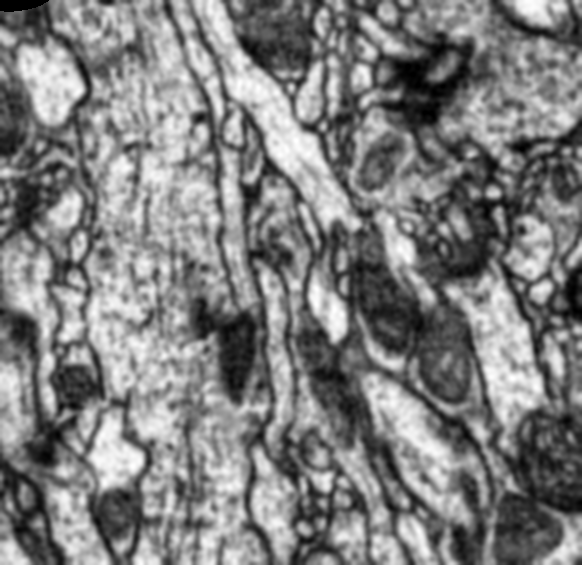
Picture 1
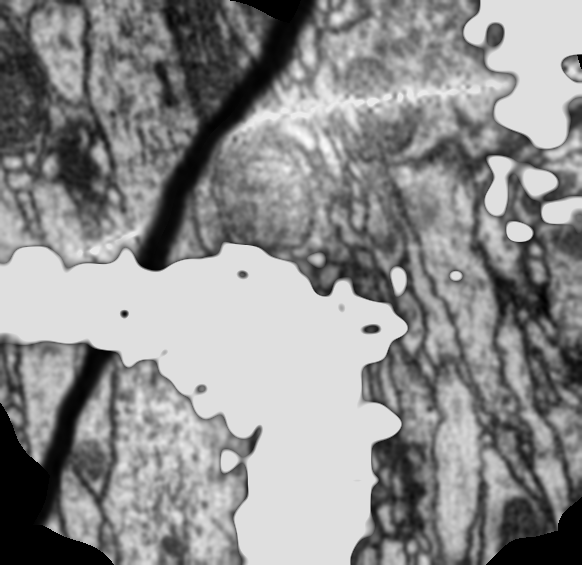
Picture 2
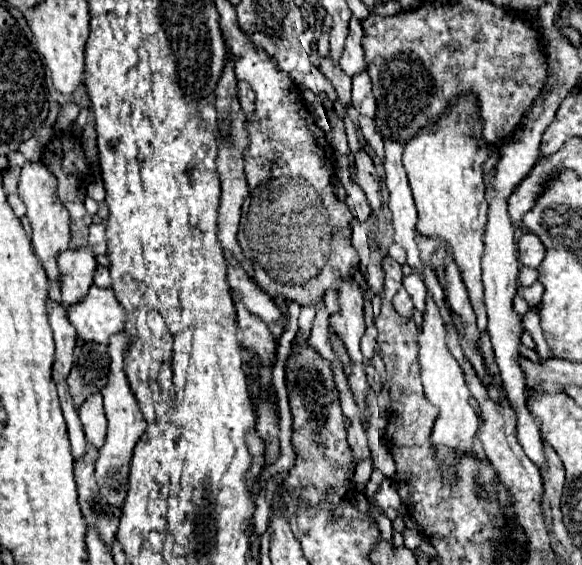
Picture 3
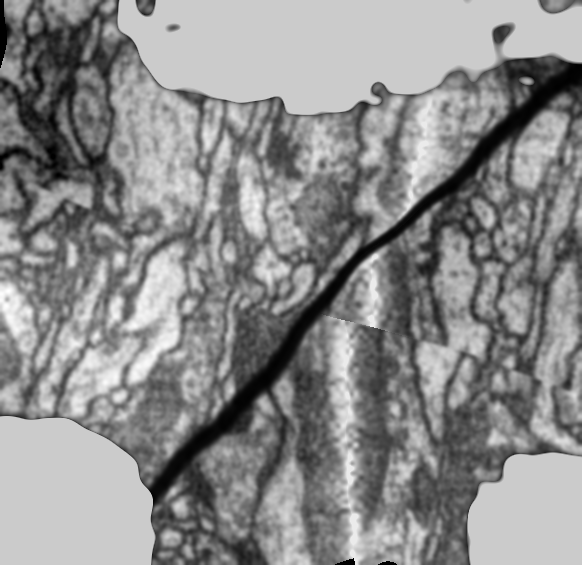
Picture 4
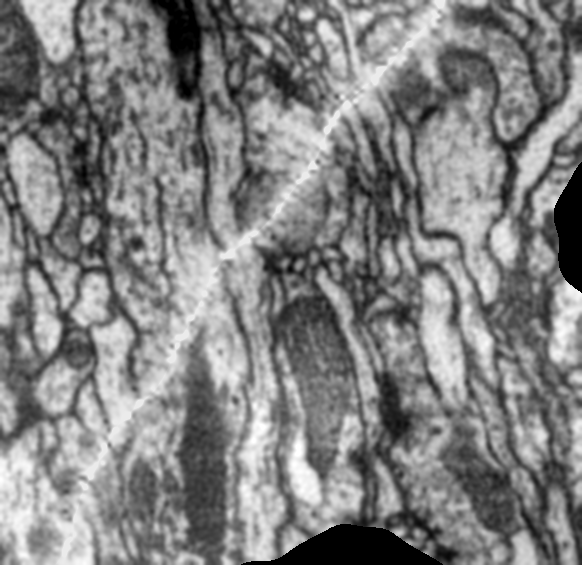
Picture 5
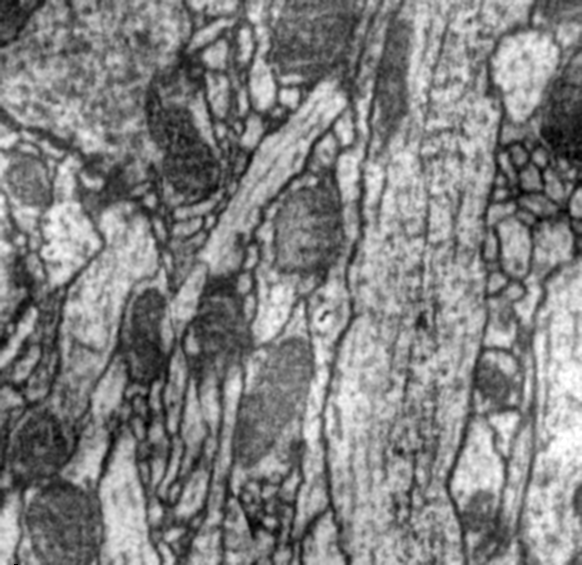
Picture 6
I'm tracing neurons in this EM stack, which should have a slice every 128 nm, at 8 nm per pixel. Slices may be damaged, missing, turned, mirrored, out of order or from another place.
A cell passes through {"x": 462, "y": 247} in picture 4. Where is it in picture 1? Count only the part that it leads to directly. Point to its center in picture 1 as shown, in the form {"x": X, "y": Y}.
{"x": 116, "y": 458}

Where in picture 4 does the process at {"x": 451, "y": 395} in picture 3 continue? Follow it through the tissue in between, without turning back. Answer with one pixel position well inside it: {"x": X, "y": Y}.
{"x": 157, "y": 309}

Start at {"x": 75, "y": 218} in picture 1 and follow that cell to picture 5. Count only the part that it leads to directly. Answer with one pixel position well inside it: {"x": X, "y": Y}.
{"x": 64, "y": 275}

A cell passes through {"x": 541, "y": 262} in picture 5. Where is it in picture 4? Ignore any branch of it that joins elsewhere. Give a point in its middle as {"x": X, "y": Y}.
{"x": 46, "y": 239}

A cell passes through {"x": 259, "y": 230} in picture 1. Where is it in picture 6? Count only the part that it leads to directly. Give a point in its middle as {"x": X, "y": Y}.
{"x": 300, "y": 236}

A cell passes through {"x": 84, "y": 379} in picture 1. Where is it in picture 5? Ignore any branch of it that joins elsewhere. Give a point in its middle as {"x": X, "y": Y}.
{"x": 54, "y": 393}

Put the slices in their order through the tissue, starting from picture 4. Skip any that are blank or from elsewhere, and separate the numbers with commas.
4, 5, 3, 2, 6, 1

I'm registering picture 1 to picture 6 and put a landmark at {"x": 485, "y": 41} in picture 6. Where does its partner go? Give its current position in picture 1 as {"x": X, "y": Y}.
{"x": 89, "y": 31}

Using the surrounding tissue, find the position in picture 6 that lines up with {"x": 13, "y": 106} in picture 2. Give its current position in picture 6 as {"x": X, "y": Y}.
{"x": 578, "y": 113}

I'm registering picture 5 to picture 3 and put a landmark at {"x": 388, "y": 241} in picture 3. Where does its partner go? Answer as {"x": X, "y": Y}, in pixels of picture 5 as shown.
{"x": 398, "y": 251}

